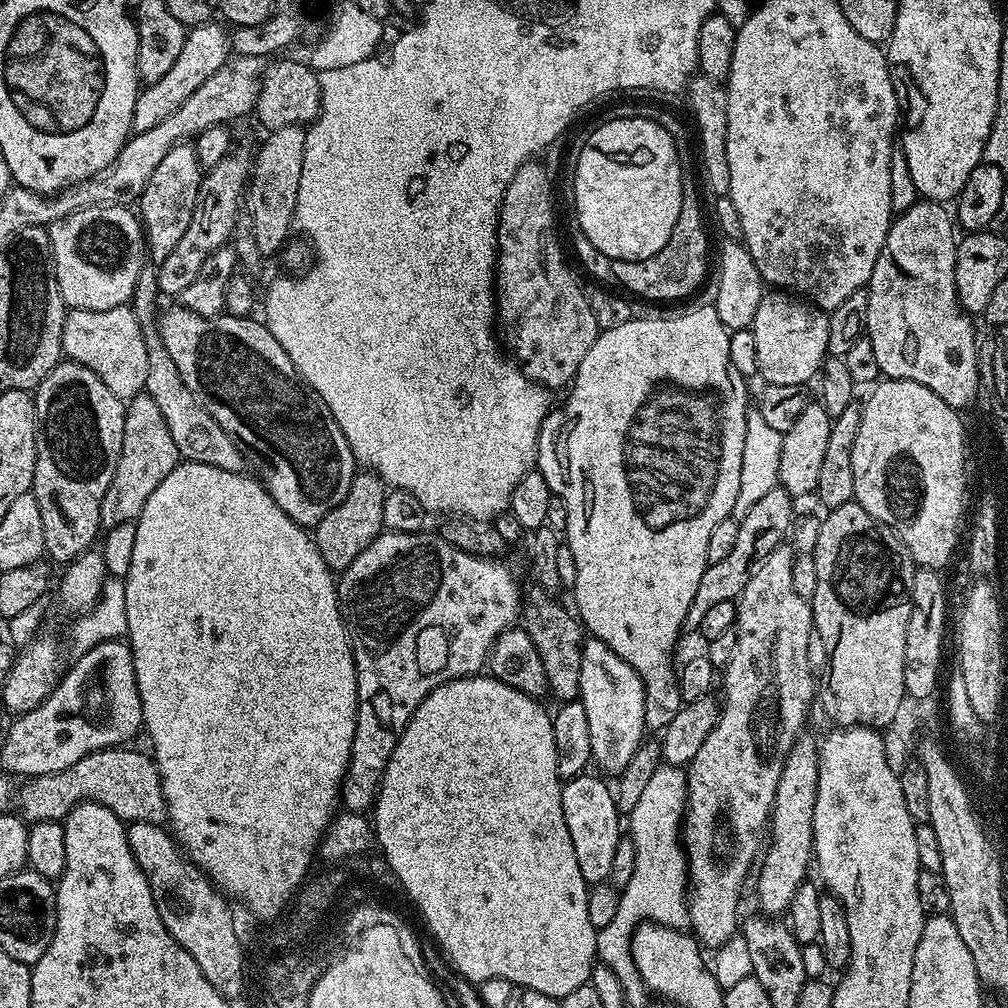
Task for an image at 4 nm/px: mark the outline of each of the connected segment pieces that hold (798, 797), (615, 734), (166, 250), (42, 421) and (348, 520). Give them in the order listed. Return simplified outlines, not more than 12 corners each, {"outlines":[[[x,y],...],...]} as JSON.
{"outlines":[[[818,740],[794,742],[774,794],[759,911],[787,913],[814,860]],[[585,639],[592,764],[619,777],[646,739],[642,678]],[[176,144],[138,201],[146,256],[159,266],[186,234],[202,169]],[[94,370],[34,399],[31,494],[64,566],[101,535],[126,404]],[[357,471],[350,491],[314,525],[339,574],[385,531],[386,485]]]}

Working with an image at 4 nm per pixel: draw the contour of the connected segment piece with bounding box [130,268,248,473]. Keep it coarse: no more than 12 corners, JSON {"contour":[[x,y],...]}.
{"contour":[[159,273],[130,301],[147,352],[145,393],[181,459],[227,472],[247,455],[188,386],[157,328]]}

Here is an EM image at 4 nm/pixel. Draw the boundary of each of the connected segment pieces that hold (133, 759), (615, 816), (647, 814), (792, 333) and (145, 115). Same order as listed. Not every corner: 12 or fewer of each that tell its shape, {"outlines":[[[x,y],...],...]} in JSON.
{"outlines":[[[132,746],[88,752],[18,788],[25,821],[82,803],[164,824],[156,761]],[[599,775],[563,781],[562,814],[588,885],[608,879],[622,837]],[[661,763],[627,813],[634,872],[596,959],[633,979],[632,933],[687,929],[685,769]],[[787,291],[751,326],[765,385],[804,386],[828,356],[827,311]],[[223,23],[185,35],[160,80],[137,91],[133,133],[166,122],[230,59]]]}

